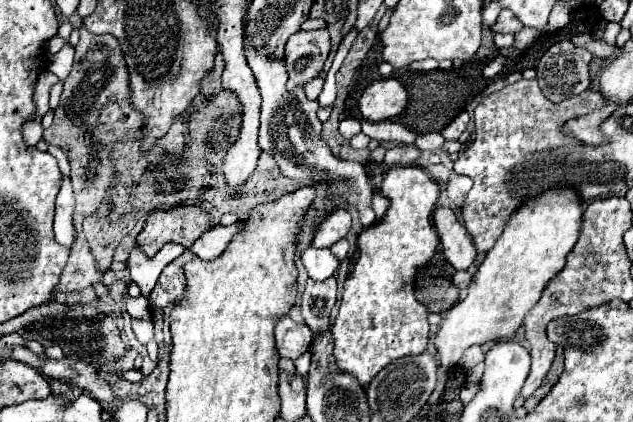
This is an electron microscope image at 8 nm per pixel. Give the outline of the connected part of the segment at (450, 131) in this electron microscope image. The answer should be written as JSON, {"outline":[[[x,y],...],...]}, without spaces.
{"outline":[[[461,112],[449,126],[445,126],[445,128],[441,130],[443,138],[445,138],[445,140],[457,140],[457,138],[461,136],[461,132],[467,128],[467,122],[469,122],[469,114],[467,114],[467,112]]]}

